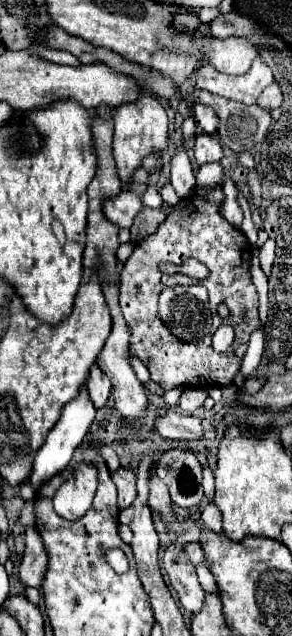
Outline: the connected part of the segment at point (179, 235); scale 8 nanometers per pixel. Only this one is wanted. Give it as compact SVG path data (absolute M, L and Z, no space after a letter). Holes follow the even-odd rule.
M191 198L189 204L183 208L183 210L173 210L167 214L165 222L159 224L159 228L149 234L147 238L143 238L133 254L129 256L129 260L125 262L125 268L121 272L121 288L119 288L119 306L121 306L121 312L125 316L125 322L129 326L129 332L131 332L131 352L143 360L143 364L147 366L149 374L151 374L151 380L157 382L163 390L169 390L169 388L177 388L177 386L199 386L199 388L209 388L211 384L215 386L231 386L233 382L233 376L239 372L241 368L241 360L247 352L247 340L249 340L249 334L261 324L259 322L259 316L257 316L257 306L259 306L259 300L257 300L257 290L251 282L251 274L249 274L249 260L253 256L253 246L249 244L249 240L245 238L245 234L231 226L221 210L219 210L219 204L215 200L205 200L205 198ZM187 258L197 258L199 262L203 262L211 276L205 278L205 280L195 280L195 278L189 278L189 276L182 273L177 273L171 277L171 274L165 274L161 272L161 264L183 264ZM191 284L203 284L207 290L209 290L209 300L213 302L213 324L231 324L235 328L235 340L231 344L231 348L227 352L215 352L211 348L211 336L203 338L201 342L197 344L183 344L183 342L177 342L175 338L169 336L169 330L165 330L161 318L157 318L157 294L165 288L165 286L175 285L191 285ZM225 302L229 306L229 316L227 318L221 318L217 316L217 306Z

